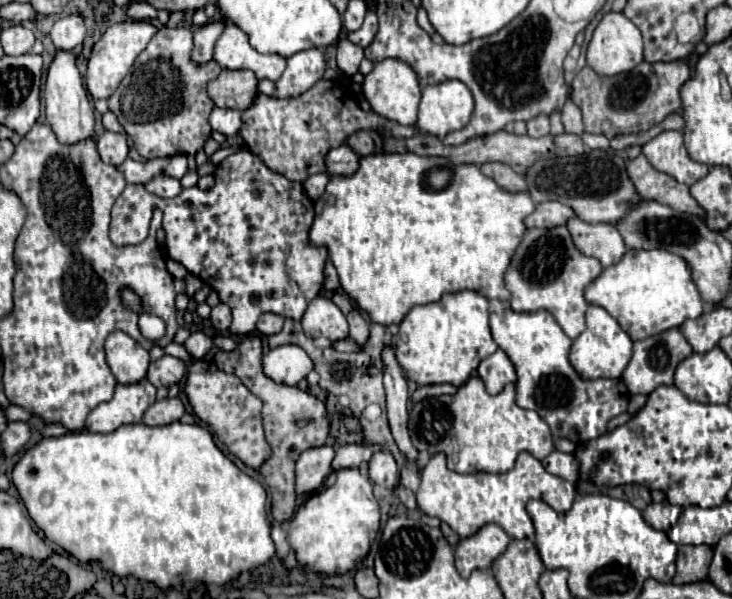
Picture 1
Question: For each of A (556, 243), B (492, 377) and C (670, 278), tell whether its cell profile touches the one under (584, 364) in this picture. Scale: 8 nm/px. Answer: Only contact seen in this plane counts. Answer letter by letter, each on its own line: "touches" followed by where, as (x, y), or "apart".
A: touches (584, 322)
B: apart
C: touches (614, 318)

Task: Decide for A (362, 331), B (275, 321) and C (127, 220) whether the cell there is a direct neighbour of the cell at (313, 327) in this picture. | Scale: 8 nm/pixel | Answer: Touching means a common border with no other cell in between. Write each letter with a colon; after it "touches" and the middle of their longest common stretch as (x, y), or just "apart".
A: touches (348, 326)
B: apart
C: touches (307, 305)

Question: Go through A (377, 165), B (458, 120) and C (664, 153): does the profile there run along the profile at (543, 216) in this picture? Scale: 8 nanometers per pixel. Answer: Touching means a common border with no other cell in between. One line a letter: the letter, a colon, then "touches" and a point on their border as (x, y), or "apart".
A: touches (527, 216)
B: apart
C: apart

